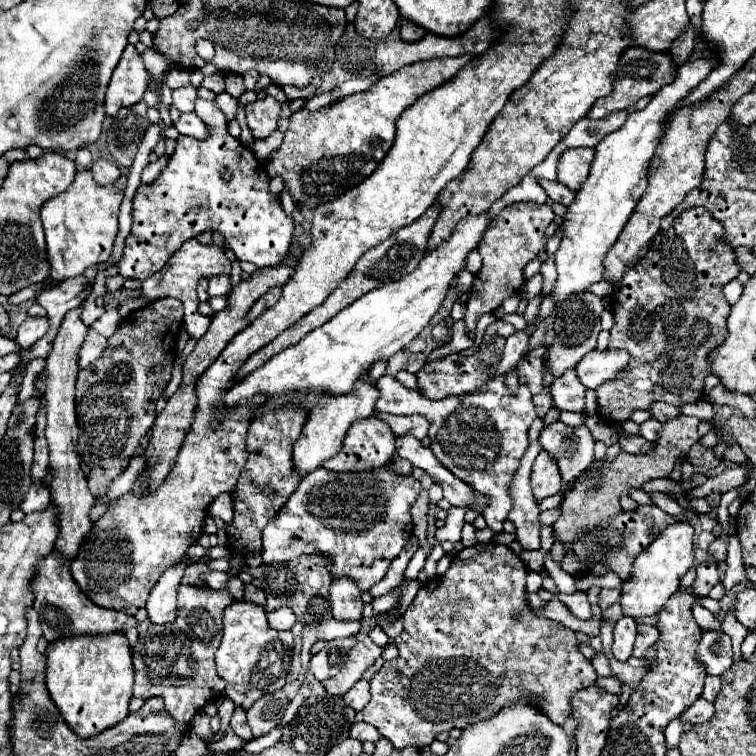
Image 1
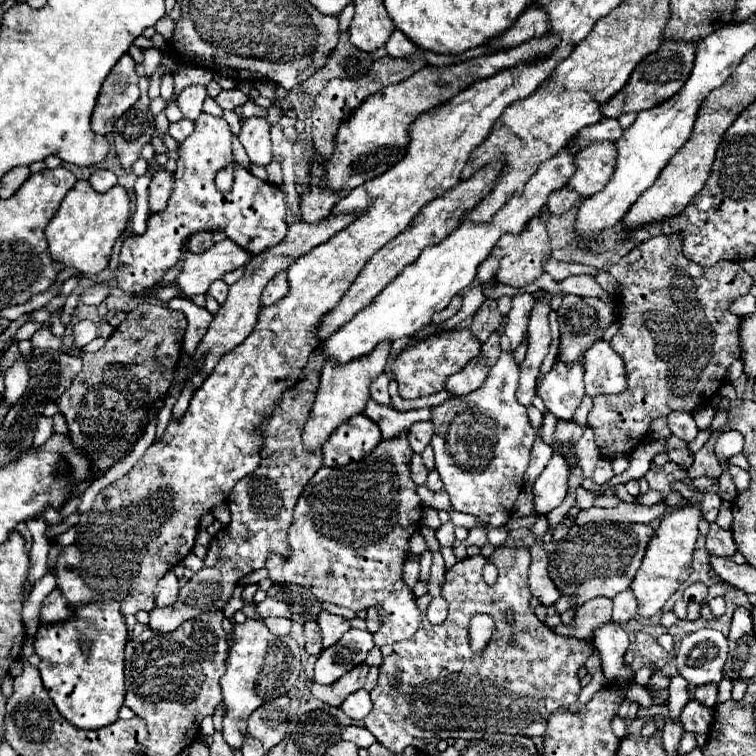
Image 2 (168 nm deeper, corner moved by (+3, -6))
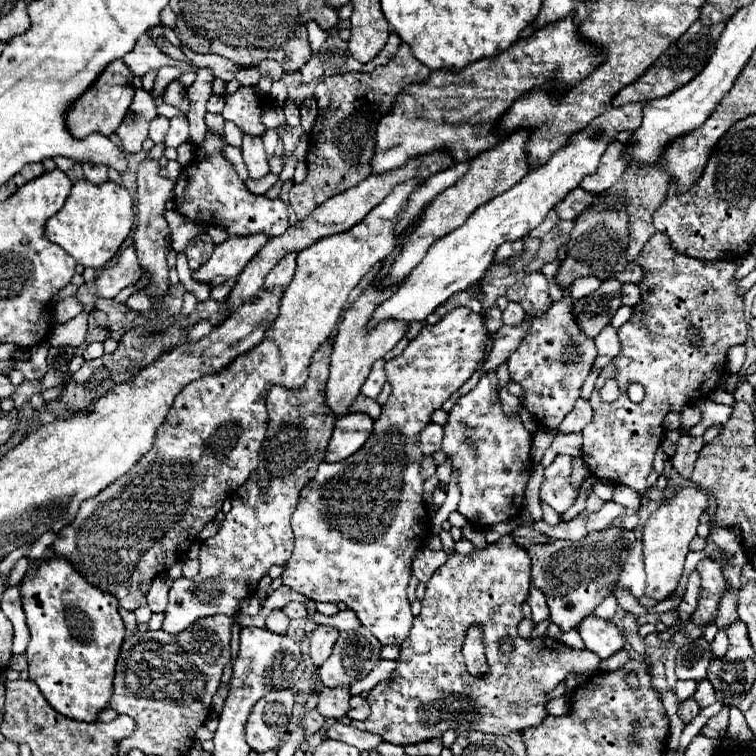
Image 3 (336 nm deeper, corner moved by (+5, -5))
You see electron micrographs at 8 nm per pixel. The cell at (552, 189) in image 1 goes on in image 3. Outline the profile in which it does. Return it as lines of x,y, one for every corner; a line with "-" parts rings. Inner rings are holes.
576,187
576,189
572,189
572,191
554,207
554,211
558,213
560,219
576,219
576,217
586,209
586,205
590,205
590,203
592,203
592,195
586,193
584,189
580,189
580,187

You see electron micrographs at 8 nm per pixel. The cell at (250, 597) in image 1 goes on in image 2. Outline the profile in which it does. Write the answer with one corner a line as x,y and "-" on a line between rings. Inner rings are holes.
266,598
258,604
258,612
256,616
260,618
268,618
268,616
282,616
282,618
292,618
290,606
282,600
274,600
274,598

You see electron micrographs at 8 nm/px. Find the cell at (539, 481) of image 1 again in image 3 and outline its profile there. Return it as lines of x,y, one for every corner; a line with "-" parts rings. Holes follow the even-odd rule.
558,455
554,463
544,469
540,501
550,505
558,513
564,513
578,497
576,489
572,489
570,485
570,463
570,455

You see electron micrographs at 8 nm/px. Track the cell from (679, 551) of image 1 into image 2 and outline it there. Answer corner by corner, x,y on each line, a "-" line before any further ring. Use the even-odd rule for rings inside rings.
686,504
682,508
674,508
672,512
660,518
660,526
654,532
654,538
648,542
648,550
644,554
642,566
632,580
632,590
638,600
638,614
640,616
654,616
658,614
666,600
686,582
692,574
692,552
698,540
698,522
702,518
700,504

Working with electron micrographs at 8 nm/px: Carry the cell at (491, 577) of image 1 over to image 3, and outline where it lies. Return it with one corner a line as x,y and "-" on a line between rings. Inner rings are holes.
504,535
500,541
494,541
490,543
486,549
474,549
474,553
470,555
460,555
460,553
450,553
448,555
448,561
446,565
442,565
440,569
434,571
432,579
428,581
426,585
426,597
422,601
422,611
418,617
414,617
414,625
406,637
406,641
400,645
400,655
396,659
396,669
392,671
390,679
386,681
380,681
368,695
368,703
370,703
370,717
364,721
366,725
366,731
372,731
376,735
380,735
386,743
392,743
392,745
410,745
410,743
420,743
420,741
430,741
430,739
436,739
436,737
442,737
448,729
460,733
460,731
482,731
482,733
492,733
492,735
512,735
512,733
522,733
524,729
530,729
530,727
538,727
546,717
548,717
548,711
546,711
546,705
548,705
548,693
554,691
554,687
564,681
572,671
588,671
592,673
594,669
598,669
598,663
600,663
600,657
596,657
596,653
588,651
588,649
572,649
572,647
566,647
564,643
544,635
544,637
534,637
534,639
522,639
516,635
516,627
518,623
522,621
522,601
528,599
528,591
530,591
530,557
526,553
526,549
522,549
520,545
514,543
514,539
510,535
-
472,623
482,623
484,625
484,643
486,643
486,659
488,659
488,673
480,675
480,677
474,677
470,675
468,677
468,669
466,669
466,663
464,663
464,657
460,653
462,649
462,641
464,641
464,633
466,629
472,625
-
504,635
512,635
516,637
516,655
498,655
498,645
500,645
500,639

